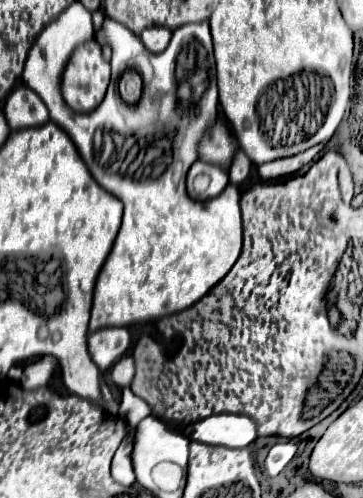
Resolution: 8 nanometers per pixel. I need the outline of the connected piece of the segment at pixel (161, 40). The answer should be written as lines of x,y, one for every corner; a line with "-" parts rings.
152,27
152,29
144,29
140,39
150,51
160,53
160,51
164,51
168,47
170,35
172,35
172,31
166,29
166,27

